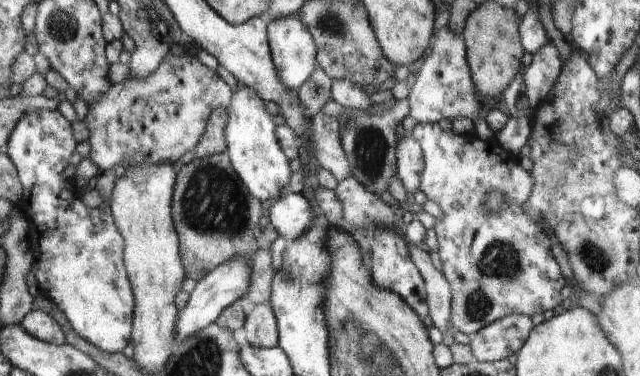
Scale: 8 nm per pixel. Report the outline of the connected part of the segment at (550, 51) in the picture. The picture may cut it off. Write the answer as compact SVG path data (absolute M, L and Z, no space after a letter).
M550 42L533 54L532 62L526 68L523 77L524 90L532 110L550 94L561 72L561 66L558 50Z

